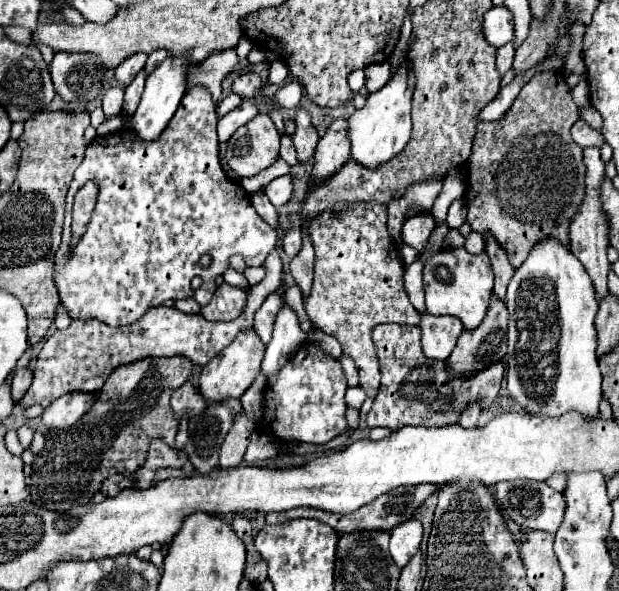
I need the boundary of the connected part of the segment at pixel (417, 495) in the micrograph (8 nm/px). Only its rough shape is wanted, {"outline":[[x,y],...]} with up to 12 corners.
{"outline":[[397,488],[359,512],[315,508],[269,512],[267,524],[315,518],[337,532],[393,530],[441,488]]}

